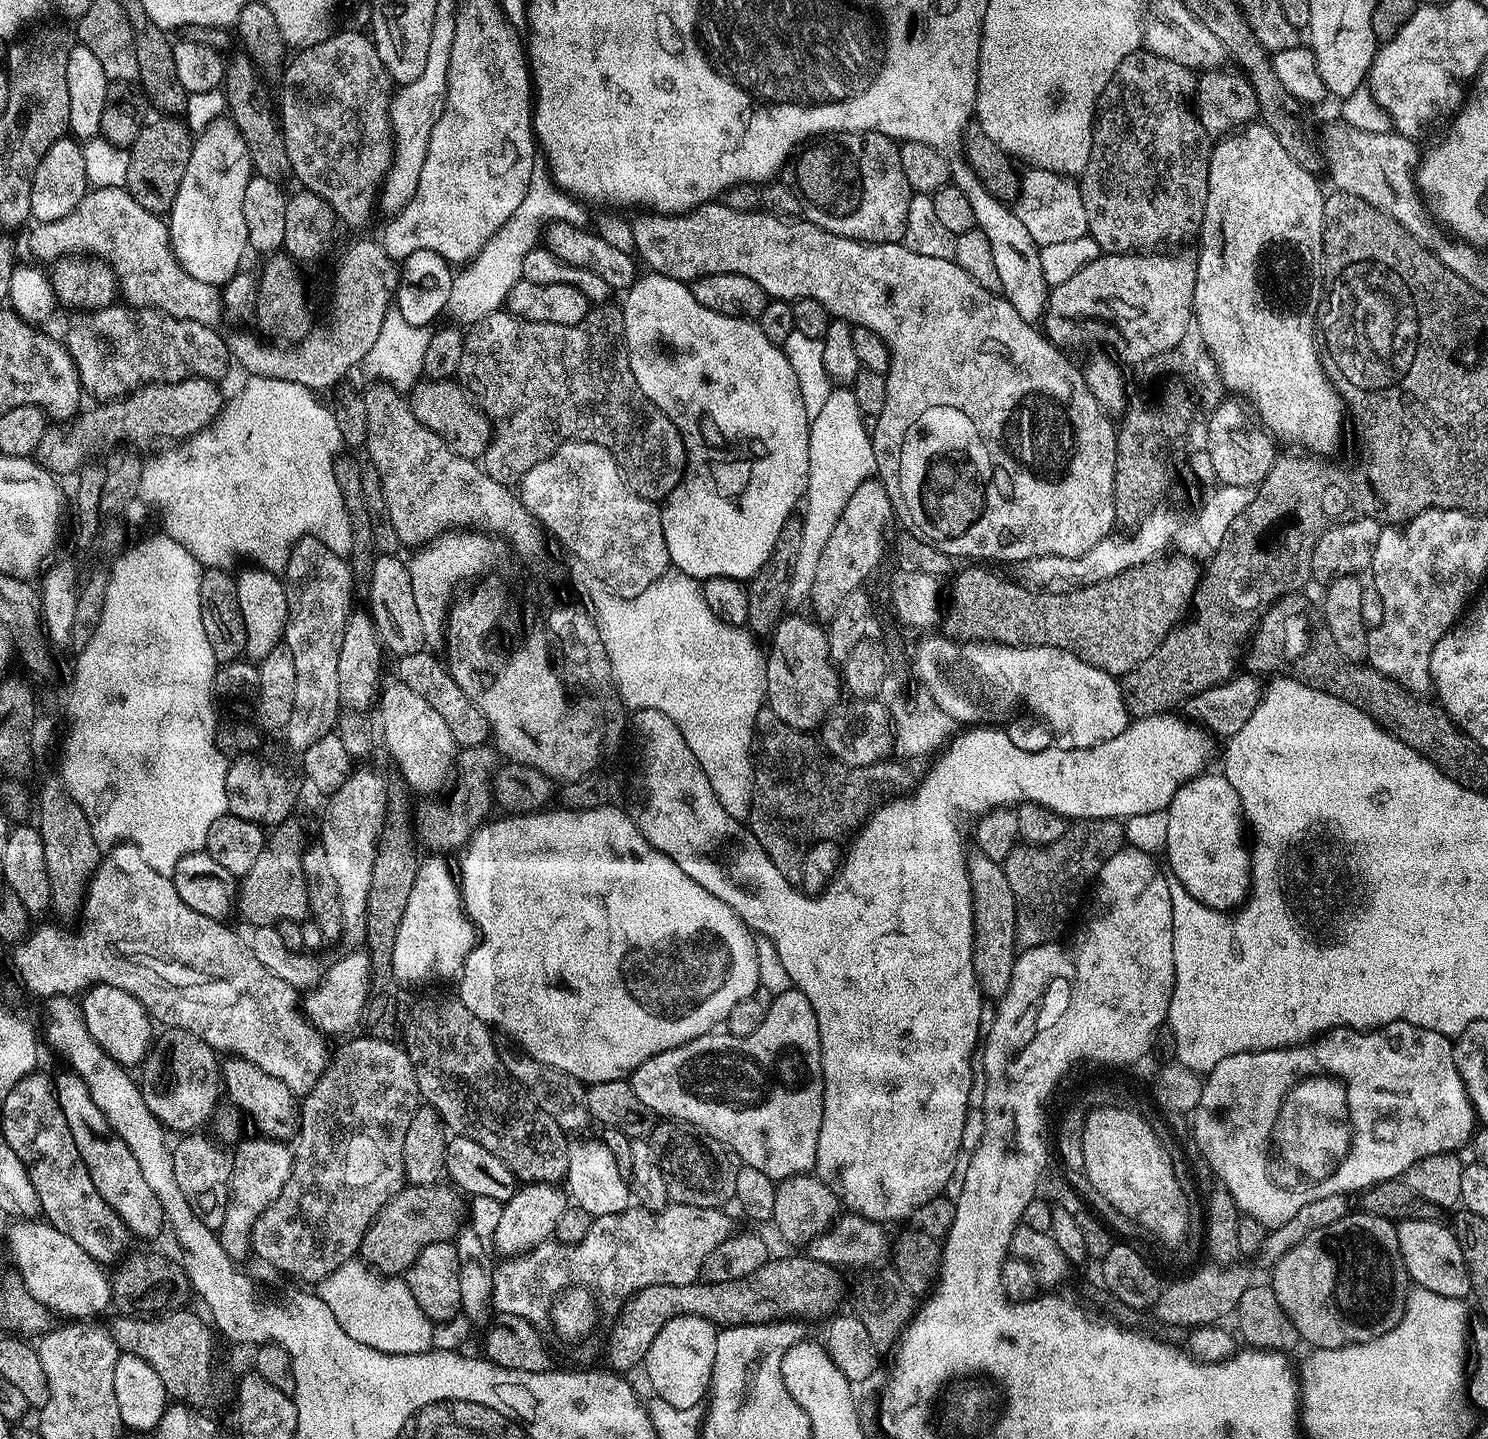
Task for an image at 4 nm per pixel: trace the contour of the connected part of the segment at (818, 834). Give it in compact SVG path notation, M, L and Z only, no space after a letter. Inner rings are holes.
M765 706L760 709L756 719L752 752L752 805L746 821L754 838L758 838L762 850L766 850L774 866L782 870L782 878L797 886L802 885L802 862L811 845L820 840L839 841L843 832L855 833L873 811L872 796L895 797L905 791L904 783L908 780L908 772L903 768L903 763L881 762L861 768L850 768L827 754L821 754L819 751L816 753L811 742L804 736L807 735L803 731L786 726L786 722L782 722L782 718L778 718L772 708Z

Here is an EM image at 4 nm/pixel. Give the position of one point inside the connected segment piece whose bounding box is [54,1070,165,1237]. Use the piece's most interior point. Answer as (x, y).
(116, 1175)

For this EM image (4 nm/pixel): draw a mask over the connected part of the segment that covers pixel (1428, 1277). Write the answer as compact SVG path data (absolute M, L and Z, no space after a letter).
M1439 1219L1435 1220L1401 1220L1396 1224L1398 1234L1398 1246L1402 1254L1402 1262L1408 1271L1409 1281L1415 1287L1425 1288L1434 1294L1440 1294L1442 1298L1464 1300L1472 1291L1470 1274L1466 1270L1466 1258L1462 1258L1462 1246L1458 1246L1458 1238L1452 1233L1447 1223L1440 1224Z

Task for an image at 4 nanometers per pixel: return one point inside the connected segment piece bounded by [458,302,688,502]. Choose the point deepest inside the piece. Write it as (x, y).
(541, 384)

